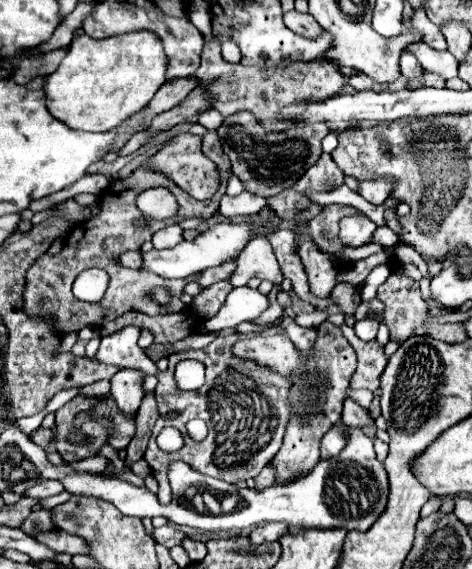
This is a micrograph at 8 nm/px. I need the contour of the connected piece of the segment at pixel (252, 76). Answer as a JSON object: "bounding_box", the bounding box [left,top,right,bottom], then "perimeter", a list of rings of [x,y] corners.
{"bounding_box":[196,34,348,132],"perimeter":[[[214,34],[210,40],[204,42],[202,64],[196,70],[196,78],[200,80],[202,86],[210,86],[210,92],[216,98],[214,108],[223,117],[242,110],[250,110],[256,114],[260,126],[270,132],[282,132],[300,124],[294,120],[280,120],[278,116],[274,116],[280,114],[282,108],[292,106],[296,102],[316,102],[316,100],[332,98],[340,94],[348,82],[348,78],[340,72],[340,66],[324,56],[308,62],[288,64],[288,68],[246,68],[242,64],[230,64],[222,58],[220,40]]]}

